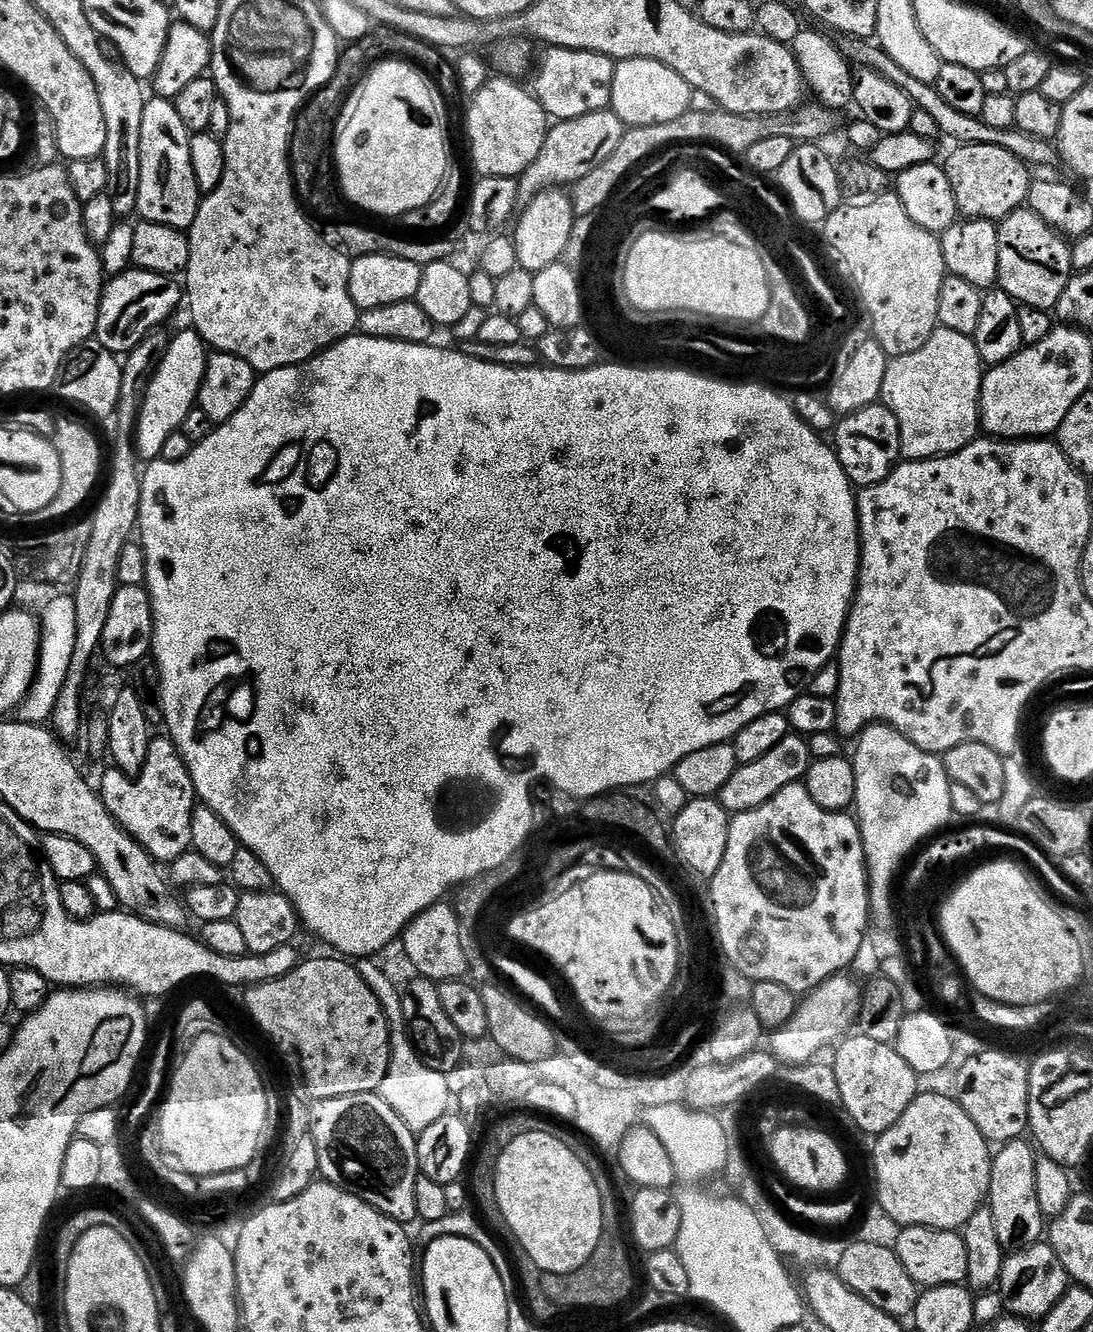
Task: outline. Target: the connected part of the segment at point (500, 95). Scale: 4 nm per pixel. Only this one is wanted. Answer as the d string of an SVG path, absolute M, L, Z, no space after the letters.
M489 78L476 94L467 101L468 104L468 148L472 151L472 164L485 176L511 176L519 178L532 165L534 158L542 150L548 137L550 118L544 113L542 105L535 95L523 88L523 83L512 78Z

